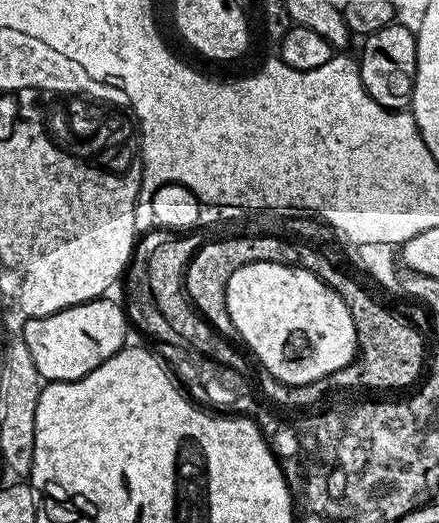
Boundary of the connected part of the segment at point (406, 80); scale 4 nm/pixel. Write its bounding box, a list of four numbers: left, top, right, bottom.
[358,21,418,111]

